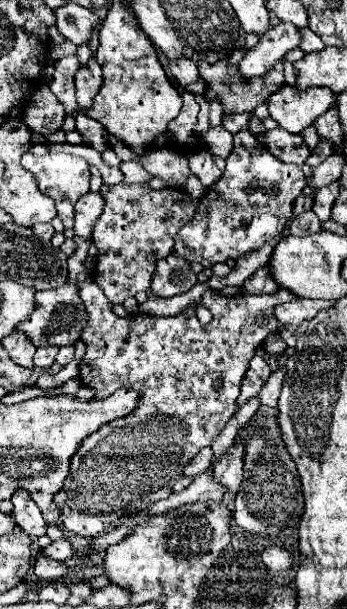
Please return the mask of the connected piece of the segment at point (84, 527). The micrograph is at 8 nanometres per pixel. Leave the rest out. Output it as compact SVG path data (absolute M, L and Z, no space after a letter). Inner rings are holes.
M87 192L75 204L73 230L77 250L69 258L69 282L79 288L79 296L87 310L87 324L81 334L87 354L79 364L79 376L85 386L95 390L95 398L107 398L115 390L129 386L141 394L141 402L135 412L105 424L81 444L71 458L71 472L61 492L55 494L65 530L85 538L109 534L125 516L147 510L173 492L173 484L169 482L183 476L183 468L189 460L201 448L211 446L235 414L241 380L255 350L267 336L285 328L271 312L275 312L275 306L297 298L297 294L291 294L289 290L279 290L269 296L223 296L209 288L203 294L203 304L213 314L213 320L207 326L201 326L195 316L195 306L189 306L171 318L139 312L119 318L113 314L111 302L107 302L103 290L91 280L91 274L83 264L91 244L93 222L101 216L101 208L103 198L97 192ZM259 312L267 314L267 326L255 322Z

